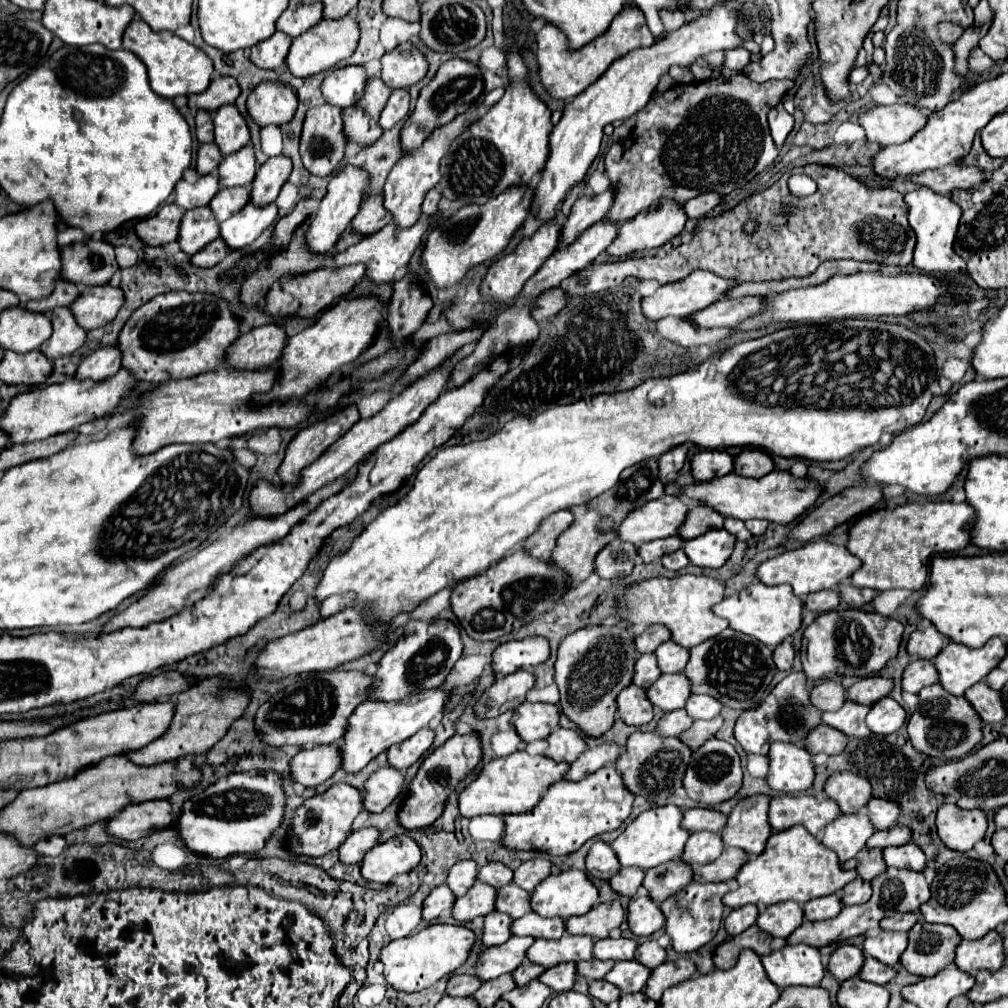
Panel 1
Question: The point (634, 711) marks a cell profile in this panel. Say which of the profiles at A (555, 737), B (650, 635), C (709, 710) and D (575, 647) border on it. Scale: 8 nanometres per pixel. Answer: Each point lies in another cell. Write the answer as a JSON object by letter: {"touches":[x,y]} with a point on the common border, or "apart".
{"A":"apart","B":"apart","C":"apart","D":{"touches":[616,698]}}

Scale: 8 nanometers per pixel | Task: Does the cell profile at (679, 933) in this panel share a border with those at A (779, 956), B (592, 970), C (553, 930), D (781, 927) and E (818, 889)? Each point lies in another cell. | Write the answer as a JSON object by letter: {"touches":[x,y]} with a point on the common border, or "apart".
{"A":"apart","B":"apart","C":"apart","D":"apart","E":{"touches":[723,896]}}

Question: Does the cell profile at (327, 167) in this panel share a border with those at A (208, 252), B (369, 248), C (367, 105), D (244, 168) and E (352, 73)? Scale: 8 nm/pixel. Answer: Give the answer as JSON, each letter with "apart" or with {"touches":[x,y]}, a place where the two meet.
{"A":"apart","B":"apart","C":{"touches":[342,127]},"D":"apart","E":{"touches":[334,105]}}

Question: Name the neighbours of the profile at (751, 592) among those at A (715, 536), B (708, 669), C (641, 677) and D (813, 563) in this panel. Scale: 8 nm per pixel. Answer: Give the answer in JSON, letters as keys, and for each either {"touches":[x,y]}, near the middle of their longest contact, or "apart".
{"A":"apart","B":{"touches":[751,636]},"C":"apart","D":{"touches":[780,584]}}

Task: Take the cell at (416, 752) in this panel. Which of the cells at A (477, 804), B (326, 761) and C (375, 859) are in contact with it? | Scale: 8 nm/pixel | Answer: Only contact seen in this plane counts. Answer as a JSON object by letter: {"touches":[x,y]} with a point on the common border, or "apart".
{"A":"apart","B":"apart","C":"apart"}

